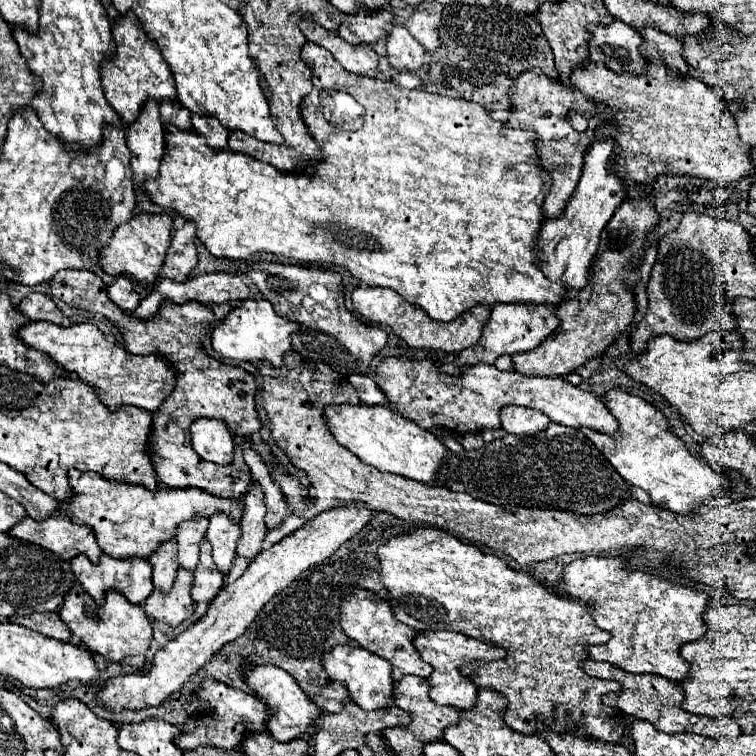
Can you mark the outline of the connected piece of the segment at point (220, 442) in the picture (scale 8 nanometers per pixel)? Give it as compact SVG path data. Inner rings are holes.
M198 418L190 424L190 438L192 438L192 448L194 452L208 462L214 464L230 464L232 462L232 454L234 454L234 442L230 440L230 430L226 428L226 424L222 420L216 418Z

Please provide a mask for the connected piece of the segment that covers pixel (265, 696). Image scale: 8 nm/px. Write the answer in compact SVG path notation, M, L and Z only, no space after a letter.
M264 664L264 666L254 666L254 668L244 668L240 670L246 684L250 686L250 690L256 692L258 698L264 700L266 708L270 710L270 720L266 720L266 728L270 728L270 734L280 740L280 742L290 742L294 738L300 738L302 734L312 734L312 722L316 716L320 716L324 710L314 706L314 702L310 702L310 698L300 690L300 686L296 684L296 680L282 672L282 668L276 668L272 664Z

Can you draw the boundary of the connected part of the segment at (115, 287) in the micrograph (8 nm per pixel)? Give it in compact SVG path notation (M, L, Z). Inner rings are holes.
M118 276L108 286L108 296L116 306L120 306L126 312L138 308L138 304L140 304L140 296L138 296L138 292L134 292L134 284L126 276Z

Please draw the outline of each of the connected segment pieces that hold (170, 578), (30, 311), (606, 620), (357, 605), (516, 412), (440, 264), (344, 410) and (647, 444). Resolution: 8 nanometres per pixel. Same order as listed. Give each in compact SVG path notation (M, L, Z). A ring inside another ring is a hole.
M170 538L166 542L162 542L158 546L158 550L154 550L150 554L150 562L154 566L154 574L152 574L152 582L158 590L170 590L170 584L174 584L174 570L178 568L178 546L176 540Z
M30 294L30 296L26 296L18 304L18 308L32 322L38 322L38 320L48 320L52 324L60 324L62 322L60 308L56 306L56 302L50 296L44 296L44 294Z
M588 556L588 558L578 558L578 560L570 562L564 568L562 578L556 584L554 592L586 602L590 606L596 626L610 632L610 640L606 644L586 648L586 652L592 660L614 664L630 674L660 674L660 676L676 680L676 682L680 682L688 676L688 664L680 656L680 646L684 642L696 640L706 634L706 626L702 620L702 612L706 610L706 604L708 604L706 592L696 592L694 588L664 580L654 574L646 574L641 568L632 566L623 557L612 556L608 556L608 558Z
M354 590L352 594L346 594L340 602L340 626L342 630L346 630L346 636L350 640L358 642L362 648L378 654L380 658L386 658L394 666L392 678L396 682L406 674L416 674L422 678L430 676L430 666L418 656L418 652L414 652L414 646L410 644L416 632L406 624L394 620L390 604L386 604L386 600L380 600L378 594L368 590Z
M504 406L500 410L500 422L508 434L536 434L550 424L550 418L534 408Z
M306 42L300 48L302 60L312 70L312 92L302 100L300 104L300 116L310 130L316 144L320 144L322 158L314 168L300 168L294 172L278 170L266 162L260 162L256 158L250 158L242 152L232 150L214 150L206 144L206 138L200 136L196 130L180 130L174 124L168 124L164 130L166 140L166 152L162 156L158 178L148 178L142 188L150 196L150 200L162 208L176 210L184 220L190 220L196 224L196 236L200 242L212 252L212 256L222 258L242 258L246 260L254 252L272 252L282 254L300 262L320 262L320 264L342 264L348 268L362 284L366 286L382 286L398 292L404 300L410 300L412 304L426 310L426 314L440 322L450 322L458 318L462 312L470 310L474 304L498 304L498 302L532 302L532 304L560 304L566 296L566 290L560 284L552 284L546 280L542 270L536 266L536 238L538 228L544 222L542 202L550 190L550 174L540 166L538 154L534 150L534 134L524 130L512 130L506 128L502 122L492 120L490 112L486 112L480 104L462 100L462 98L448 98L442 94L430 94L426 90L406 90L394 82L382 82L376 78L352 74L338 64L330 52L318 44ZM320 90L344 90L348 92L358 104L364 106L364 126L360 130L348 132L334 124L330 124L324 114L320 112Z
M330 404L324 408L324 420L340 446L348 448L362 462L382 472L392 472L416 482L434 484L438 464L442 464L446 458L446 446L430 430L422 430L416 422L404 418L400 412L388 406Z
M618 388L608 390L602 400L610 414L618 420L618 432L610 436L592 428L580 430L588 440L592 440L592 444L606 456L606 460L628 484L646 490L656 504L664 502L672 512L692 512L698 500L710 498L720 490L728 492L732 482L718 476L706 462L694 458L686 446L670 434L666 418L652 404Z

